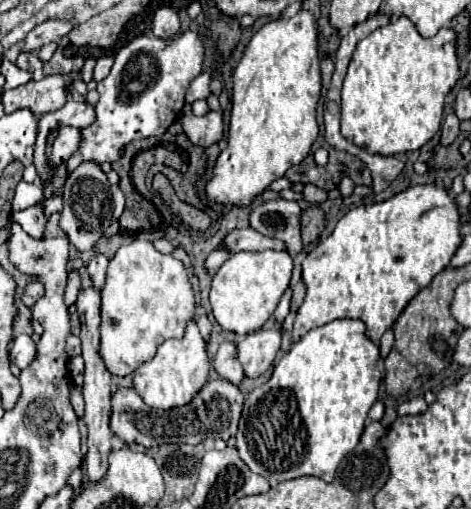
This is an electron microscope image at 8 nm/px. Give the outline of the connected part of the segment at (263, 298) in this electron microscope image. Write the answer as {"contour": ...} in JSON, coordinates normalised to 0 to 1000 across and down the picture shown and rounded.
{"contour":[[[554,493],[554,497],[499,497],[490,501],[452,544],[448,603],[461,635],[503,658],[524,658],[558,642],[580,619],[597,580],[614,564],[622,513],[609,493]]]}

